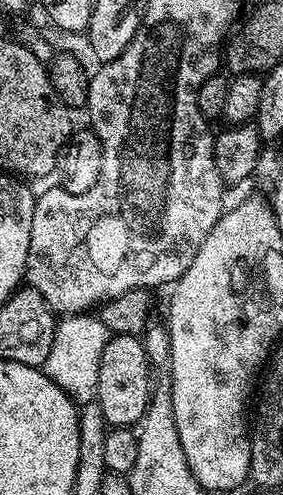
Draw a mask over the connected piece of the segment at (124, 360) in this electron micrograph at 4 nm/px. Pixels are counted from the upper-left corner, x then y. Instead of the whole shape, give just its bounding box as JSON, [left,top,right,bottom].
[97,335,153,428]

